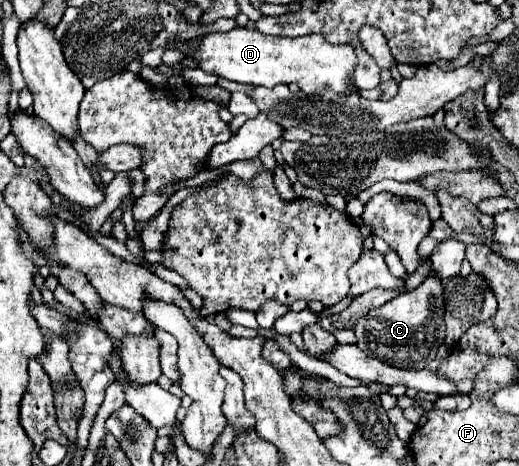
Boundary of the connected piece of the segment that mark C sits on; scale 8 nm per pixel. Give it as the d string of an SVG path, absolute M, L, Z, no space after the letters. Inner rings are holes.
M426 278L418 288L398 294L380 308L372 308L364 318L358 320L354 328L358 336L358 348L394 368L426 368L428 362L436 358L436 352L444 342L446 326L442 290L444 286L436 278Z

